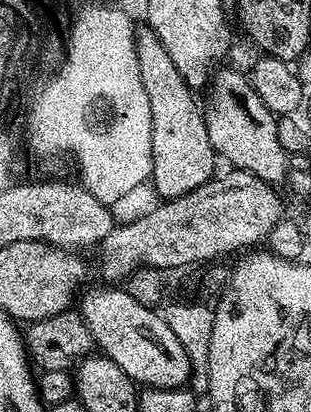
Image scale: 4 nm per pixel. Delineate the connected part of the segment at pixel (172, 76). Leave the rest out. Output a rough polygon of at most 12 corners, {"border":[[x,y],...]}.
{"border":[[146,24],[135,27],[150,100],[150,186],[181,198],[213,181],[206,114]]}

